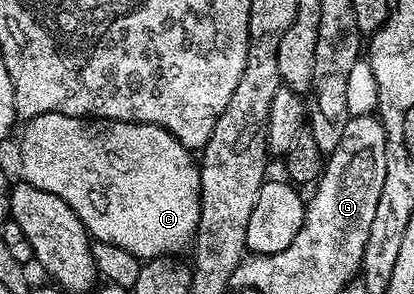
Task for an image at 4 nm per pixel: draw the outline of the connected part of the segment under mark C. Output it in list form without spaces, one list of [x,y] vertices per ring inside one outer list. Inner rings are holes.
[[[46,112],[37,118],[27,119],[23,123],[24,135],[20,138],[20,175],[23,181],[29,182],[34,188],[42,188],[42,192],[54,192],[82,220],[89,235],[97,242],[114,244],[134,257],[147,260],[164,255],[176,256],[179,250],[187,251],[193,245],[194,235],[198,228],[198,216],[200,215],[200,167],[193,151],[184,147],[179,140],[166,128],[158,124],[146,124],[145,122],[123,122],[122,120],[110,120],[109,118],[75,118],[58,112]]]

